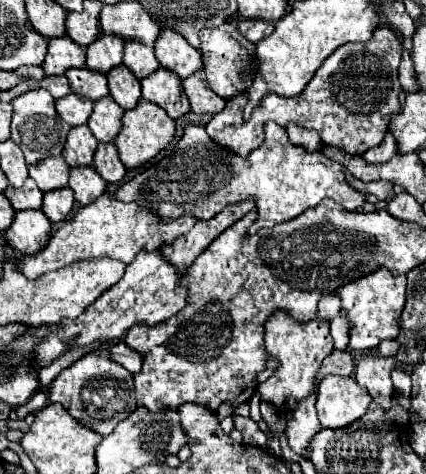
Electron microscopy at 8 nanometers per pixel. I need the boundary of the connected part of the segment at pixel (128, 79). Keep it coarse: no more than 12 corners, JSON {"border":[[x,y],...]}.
{"border":[[125,67],[107,73],[111,97],[133,109],[141,97],[139,79]]}

